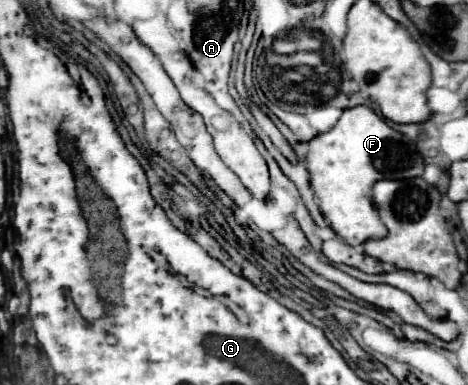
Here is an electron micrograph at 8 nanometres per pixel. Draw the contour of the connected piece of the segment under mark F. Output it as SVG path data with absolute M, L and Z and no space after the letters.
M364 105L346 109L328 133L316 135L308 143L306 165L324 219L352 247L368 239L382 239L388 233L374 209L372 185L380 179L420 177L424 171L424 159L418 153L410 153L404 137Z

